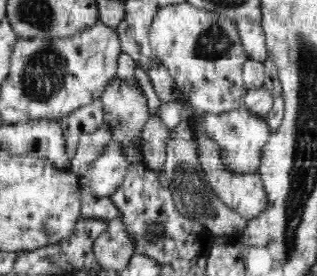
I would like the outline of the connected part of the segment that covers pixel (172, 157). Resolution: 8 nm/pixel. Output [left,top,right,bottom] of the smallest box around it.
[165,139,248,237]

